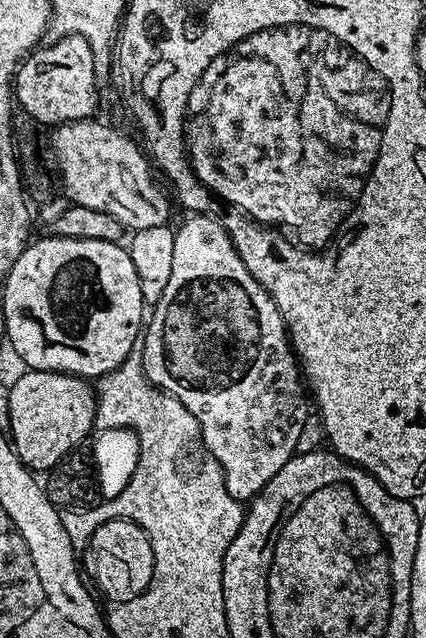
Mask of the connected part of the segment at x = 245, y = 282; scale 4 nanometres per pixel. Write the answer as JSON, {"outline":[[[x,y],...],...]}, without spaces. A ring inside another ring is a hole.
{"outline":[[[189,215],[186,218],[186,221],[181,226],[176,226],[175,229],[175,252],[173,252],[171,280],[167,283],[167,288],[163,290],[163,295],[158,299],[156,305],[152,306],[151,316],[145,325],[146,345],[143,347],[142,363],[145,375],[151,384],[170,393],[175,399],[179,399],[179,403],[183,403],[183,407],[187,407],[187,411],[191,411],[191,415],[195,417],[201,428],[201,441],[209,448],[209,453],[213,456],[210,458],[220,465],[221,470],[225,473],[227,491],[232,497],[245,503],[256,497],[258,491],[297,453],[299,431],[303,431],[303,423],[310,420],[311,417],[311,401],[307,396],[307,385],[299,368],[297,354],[293,352],[289,340],[289,331],[286,329],[271,295],[254,279],[251,271],[247,271],[247,267],[243,267],[243,261],[239,259],[231,239],[217,218],[208,215]]]}

